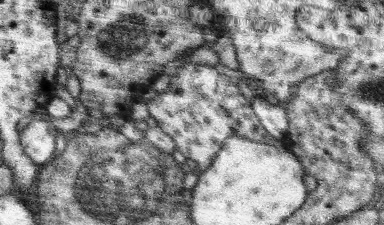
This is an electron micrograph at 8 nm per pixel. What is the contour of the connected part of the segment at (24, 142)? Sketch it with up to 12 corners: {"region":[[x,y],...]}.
{"region":[[31,120],[20,144],[36,165],[57,158],[52,121]]}

